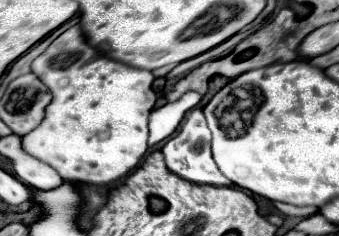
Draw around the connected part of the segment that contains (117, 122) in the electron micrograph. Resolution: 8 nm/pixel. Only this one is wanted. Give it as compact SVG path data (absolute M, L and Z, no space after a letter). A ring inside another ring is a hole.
M78 25L64 31L50 47L34 59L32 73L52 91L52 103L46 107L46 117L28 135L22 137L22 147L28 155L48 163L64 181L86 183L86 185L106 185L126 173L130 173L144 153L148 151L148 115L156 105L156 93L152 91L154 75L146 69L128 67L120 61L90 55L90 45Z

